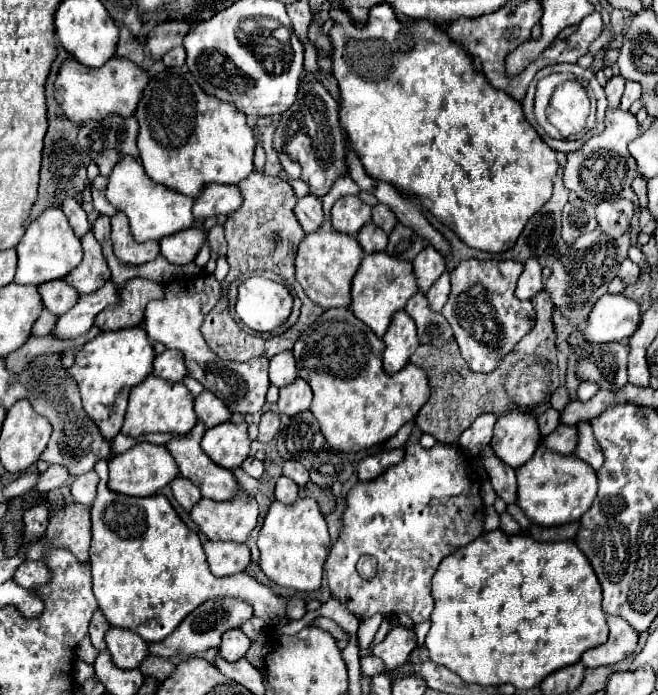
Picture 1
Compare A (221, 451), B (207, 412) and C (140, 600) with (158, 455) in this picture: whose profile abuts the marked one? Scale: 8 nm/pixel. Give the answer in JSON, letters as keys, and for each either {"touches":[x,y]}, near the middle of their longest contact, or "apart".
{"A":"apart","B":"apart","C":{"touches":[123,493]}}

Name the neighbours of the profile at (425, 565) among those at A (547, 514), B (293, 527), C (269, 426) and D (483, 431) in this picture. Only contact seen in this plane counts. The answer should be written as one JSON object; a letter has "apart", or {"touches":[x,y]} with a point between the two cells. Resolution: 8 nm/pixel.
{"A":"apart","B":{"touches":[325,560]},"C":"apart","D":{"touches":[464,451]}}

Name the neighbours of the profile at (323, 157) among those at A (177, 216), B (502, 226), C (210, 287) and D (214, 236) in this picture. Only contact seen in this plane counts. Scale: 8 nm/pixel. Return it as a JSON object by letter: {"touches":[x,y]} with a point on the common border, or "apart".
{"A":"apart","B":{"touches":[340,123]},"C":"apart","D":"apart"}

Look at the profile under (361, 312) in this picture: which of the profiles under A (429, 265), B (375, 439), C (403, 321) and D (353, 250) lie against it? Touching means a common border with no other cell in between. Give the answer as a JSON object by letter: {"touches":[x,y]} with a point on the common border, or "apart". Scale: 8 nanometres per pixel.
{"A":{"touches":[415,276]},"B":{"touches":[364,323]},"C":{"touches":[390,321]},"D":{"touches":[352,280]}}

